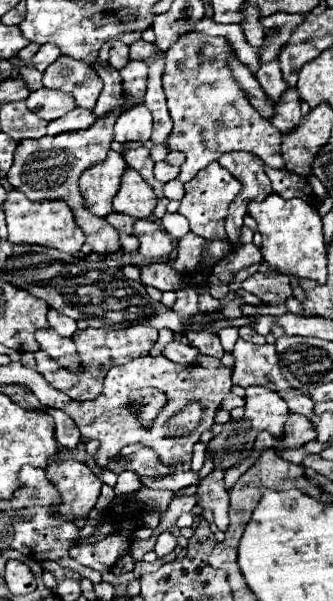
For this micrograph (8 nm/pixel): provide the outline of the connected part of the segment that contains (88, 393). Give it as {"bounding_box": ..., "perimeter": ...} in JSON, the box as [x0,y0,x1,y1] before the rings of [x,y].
{"bounding_box":[34,325,158,401],"perimeter":[[[130,325],[130,327],[120,327],[120,329],[116,329],[116,327],[102,327],[102,329],[86,327],[86,329],[78,329],[72,335],[72,339],[74,339],[78,355],[82,359],[82,371],[66,371],[62,367],[58,367],[54,363],[54,359],[50,359],[40,349],[34,353],[34,357],[36,357],[36,363],[38,363],[38,373],[42,373],[44,379],[52,387],[64,391],[72,399],[88,401],[88,399],[96,399],[102,393],[104,377],[106,377],[106,371],[110,367],[128,363],[134,357],[148,355],[150,349],[152,349],[152,345],[156,343],[156,337],[158,337],[158,331],[152,329],[152,327],[144,327],[144,325]]]}

